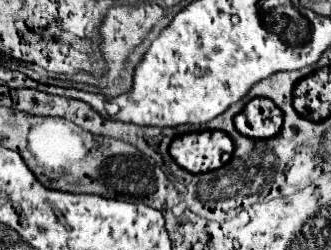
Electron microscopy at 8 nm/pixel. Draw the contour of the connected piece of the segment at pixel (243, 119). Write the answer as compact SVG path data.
M253 98L245 110L235 116L235 128L247 138L275 138L283 128L283 112L267 98Z

